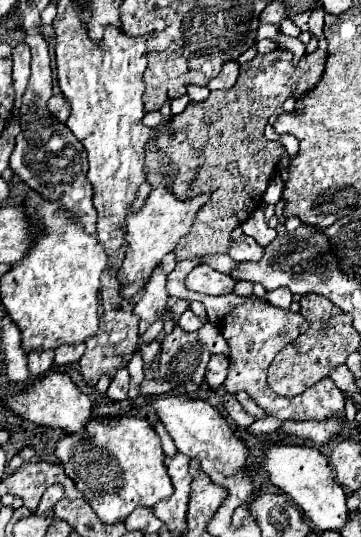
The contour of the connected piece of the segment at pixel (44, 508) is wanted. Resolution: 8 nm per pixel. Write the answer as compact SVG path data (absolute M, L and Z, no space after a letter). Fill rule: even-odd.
M52 486L52 488L48 488L48 490L44 492L44 496L42 496L42 500L40 500L40 508L38 508L36 512L40 512L40 516L42 516L44 512L50 512L50 510L54 508L54 504L56 504L60 498L64 498L64 490L62 490L60 486Z

